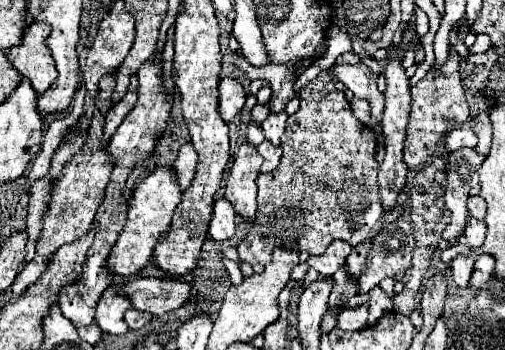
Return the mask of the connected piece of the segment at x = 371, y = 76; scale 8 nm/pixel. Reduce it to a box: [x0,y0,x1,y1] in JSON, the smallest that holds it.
[327,63,383,135]

